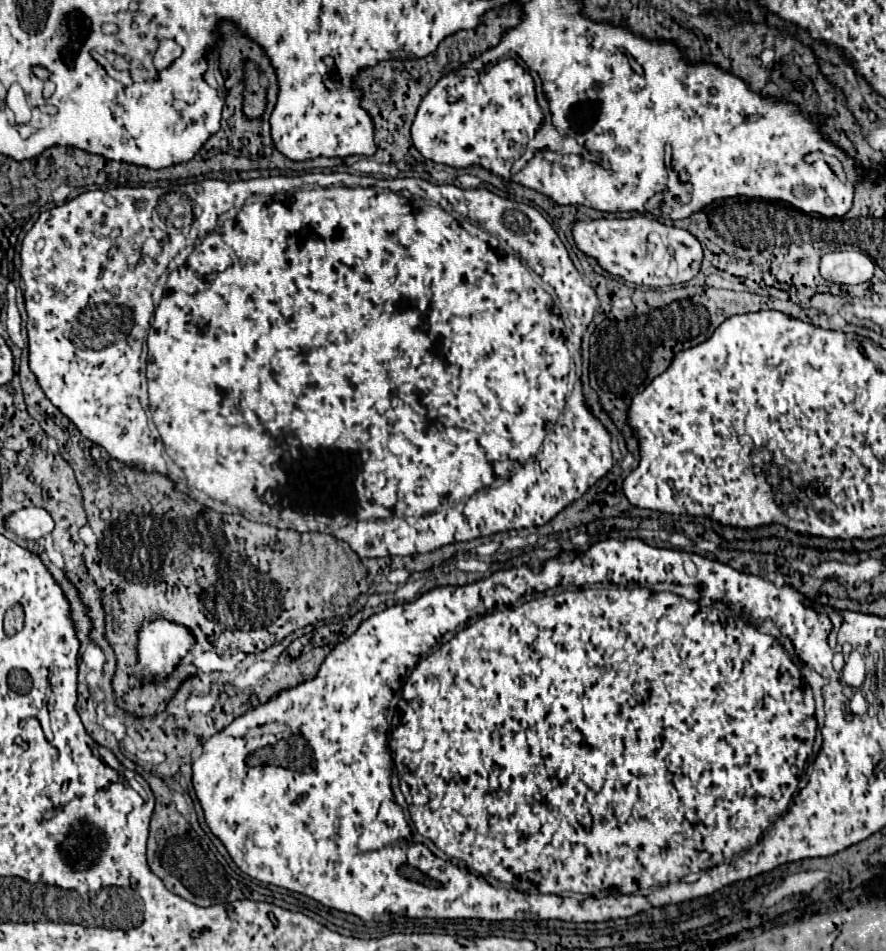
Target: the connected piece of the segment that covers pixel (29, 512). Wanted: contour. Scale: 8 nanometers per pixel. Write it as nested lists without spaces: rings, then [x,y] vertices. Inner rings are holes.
[[[26,507],[10,517],[10,527],[22,539],[42,539],[54,529],[50,513],[42,507]]]

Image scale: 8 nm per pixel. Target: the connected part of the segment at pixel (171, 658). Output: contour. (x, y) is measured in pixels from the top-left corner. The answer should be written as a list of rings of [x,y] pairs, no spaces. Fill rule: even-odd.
[[[154,619],[140,631],[138,663],[154,681],[160,681],[172,673],[192,641],[194,637],[186,627],[166,619]]]

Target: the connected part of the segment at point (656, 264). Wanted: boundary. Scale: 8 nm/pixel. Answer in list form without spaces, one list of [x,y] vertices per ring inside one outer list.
[[[642,215],[630,219],[576,221],[572,231],[578,249],[592,255],[608,273],[628,283],[646,287],[680,285],[694,279],[702,265],[702,245],[694,235]]]

